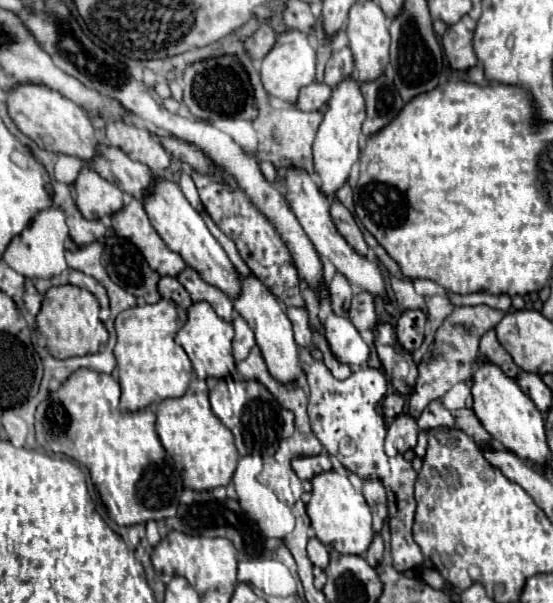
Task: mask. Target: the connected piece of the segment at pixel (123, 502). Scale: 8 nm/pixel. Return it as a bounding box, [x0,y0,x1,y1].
[35,368,183,526]

